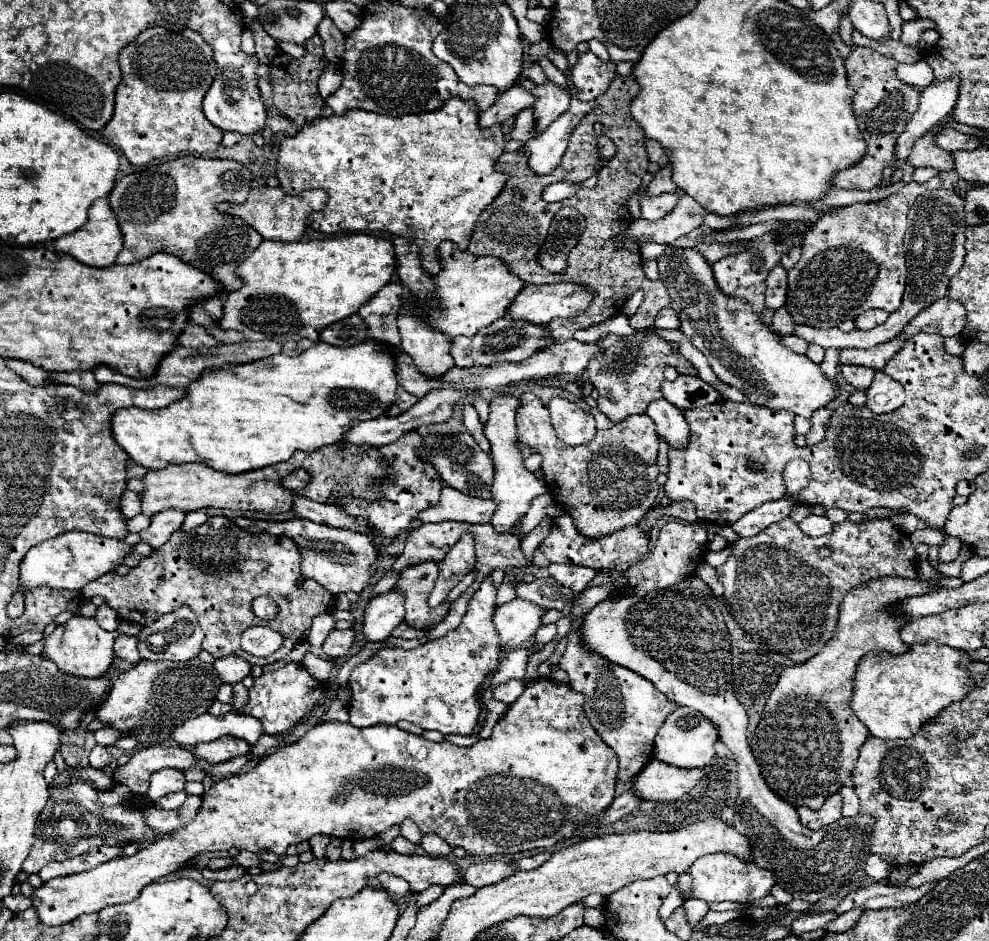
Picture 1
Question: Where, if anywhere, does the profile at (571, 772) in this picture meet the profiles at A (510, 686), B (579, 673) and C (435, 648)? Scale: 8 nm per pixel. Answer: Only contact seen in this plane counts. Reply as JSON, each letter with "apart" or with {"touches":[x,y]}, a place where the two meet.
{"A":{"touches":[518,697]},"B":{"touches":[594,728]},"C":{"touches":[370,726]}}

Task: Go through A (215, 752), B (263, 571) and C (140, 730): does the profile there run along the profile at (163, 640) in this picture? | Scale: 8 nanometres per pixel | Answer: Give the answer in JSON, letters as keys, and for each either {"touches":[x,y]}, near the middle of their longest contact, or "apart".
{"A":"apart","B":{"touches":[177,608]},"C":{"touches":[169,660]}}

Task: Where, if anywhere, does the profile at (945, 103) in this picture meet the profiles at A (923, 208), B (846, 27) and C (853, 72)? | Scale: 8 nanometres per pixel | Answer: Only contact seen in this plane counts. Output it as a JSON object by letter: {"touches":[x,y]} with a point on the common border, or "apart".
{"A":"apart","B":"apart","C":{"touches":[906,124]}}

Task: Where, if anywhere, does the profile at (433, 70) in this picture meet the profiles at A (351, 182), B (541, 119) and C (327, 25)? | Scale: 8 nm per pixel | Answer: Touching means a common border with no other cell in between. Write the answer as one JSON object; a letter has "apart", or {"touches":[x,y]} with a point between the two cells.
{"A":{"touches":[412,113]},"B":"apart","C":{"touches":[343,50]}}

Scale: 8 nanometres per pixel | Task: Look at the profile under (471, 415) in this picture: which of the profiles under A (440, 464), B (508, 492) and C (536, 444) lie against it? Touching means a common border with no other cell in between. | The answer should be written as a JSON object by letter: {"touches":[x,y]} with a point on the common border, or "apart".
{"A":{"touches":[477,442]},"B":{"touches":[487,438]},"C":"apart"}

